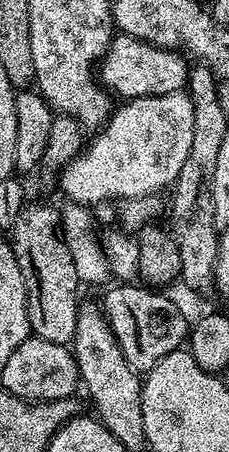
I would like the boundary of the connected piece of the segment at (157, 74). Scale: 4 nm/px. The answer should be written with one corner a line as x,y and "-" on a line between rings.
118,32
110,42
105,56
100,59
100,78
122,100
176,94
187,85
190,76
191,67
186,66
185,61
187,59
178,50
165,50
162,46
141,42
139,38

